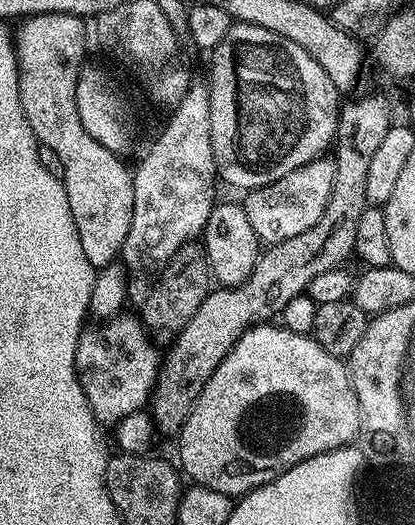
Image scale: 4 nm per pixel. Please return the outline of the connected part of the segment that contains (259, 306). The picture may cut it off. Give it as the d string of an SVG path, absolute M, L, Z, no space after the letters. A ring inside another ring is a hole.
M374 91L370 95L358 97L350 102L348 100L341 104L339 125L336 128L336 139L334 142L334 183L330 191L330 199L326 203L326 211L322 211L322 219L310 227L310 231L302 231L302 235L294 235L294 239L286 239L277 245L268 245L254 263L254 271L240 285L231 287L216 287L208 294L208 298L194 311L190 323L182 327L179 335L167 346L168 354L163 354L160 369L156 372L156 382L152 388L150 398L150 416L153 426L164 433L179 434L180 428L186 423L198 395L206 387L210 375L218 367L225 354L232 349L234 342L245 330L253 325L267 322L275 315L283 314L286 303L290 299L301 296L307 290L308 284L325 271L339 269L345 264L349 256L355 254L354 239L358 235L358 219L362 211L368 208L370 202L366 195L366 178L368 177L370 162L378 151L378 146L386 137L394 118L392 118L392 105L389 99L380 91Z

